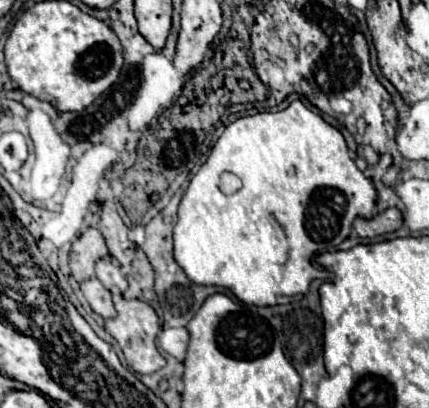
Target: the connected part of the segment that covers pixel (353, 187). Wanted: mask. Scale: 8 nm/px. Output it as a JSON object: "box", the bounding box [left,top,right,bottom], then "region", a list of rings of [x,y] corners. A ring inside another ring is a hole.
{"box":[174,101,376,307],"region":[[[292,101],[288,109],[284,111],[274,111],[274,113],[256,113],[256,115],[248,115],[242,117],[234,123],[230,123],[226,127],[226,131],[220,135],[220,139],[216,141],[216,145],[212,147],[208,161],[200,167],[200,171],[192,177],[180,207],[178,207],[178,223],[174,227],[174,259],[176,263],[184,269],[184,273],[190,277],[190,281],[194,281],[196,285],[218,285],[218,287],[226,287],[230,289],[242,303],[246,305],[256,305],[256,307],[274,306],[283,303],[285,300],[294,301],[302,298],[310,283],[314,279],[326,279],[328,271],[320,271],[318,267],[314,267],[314,257],[328,251],[328,247],[342,243],[350,231],[352,231],[352,221],[356,217],[366,217],[370,219],[374,215],[376,209],[376,189],[372,185],[372,181],[356,167],[356,163],[350,159],[348,155],[348,147],[344,141],[344,135],[332,127],[330,123],[326,123],[318,113],[314,113],[312,109],[308,109],[302,101]],[[224,171],[232,171],[234,175],[238,175],[242,179],[242,189],[236,191],[234,195],[224,195],[220,191],[220,175]]]}

